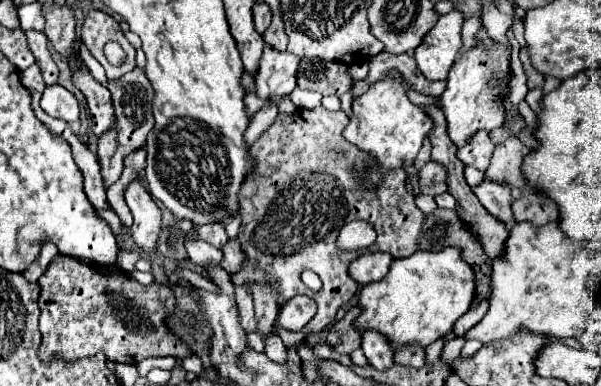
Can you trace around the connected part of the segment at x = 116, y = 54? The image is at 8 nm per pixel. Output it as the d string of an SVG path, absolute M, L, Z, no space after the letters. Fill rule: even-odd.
M106 44L106 56L108 56L108 60L110 60L112 64L120 64L126 54L122 52L120 44Z

